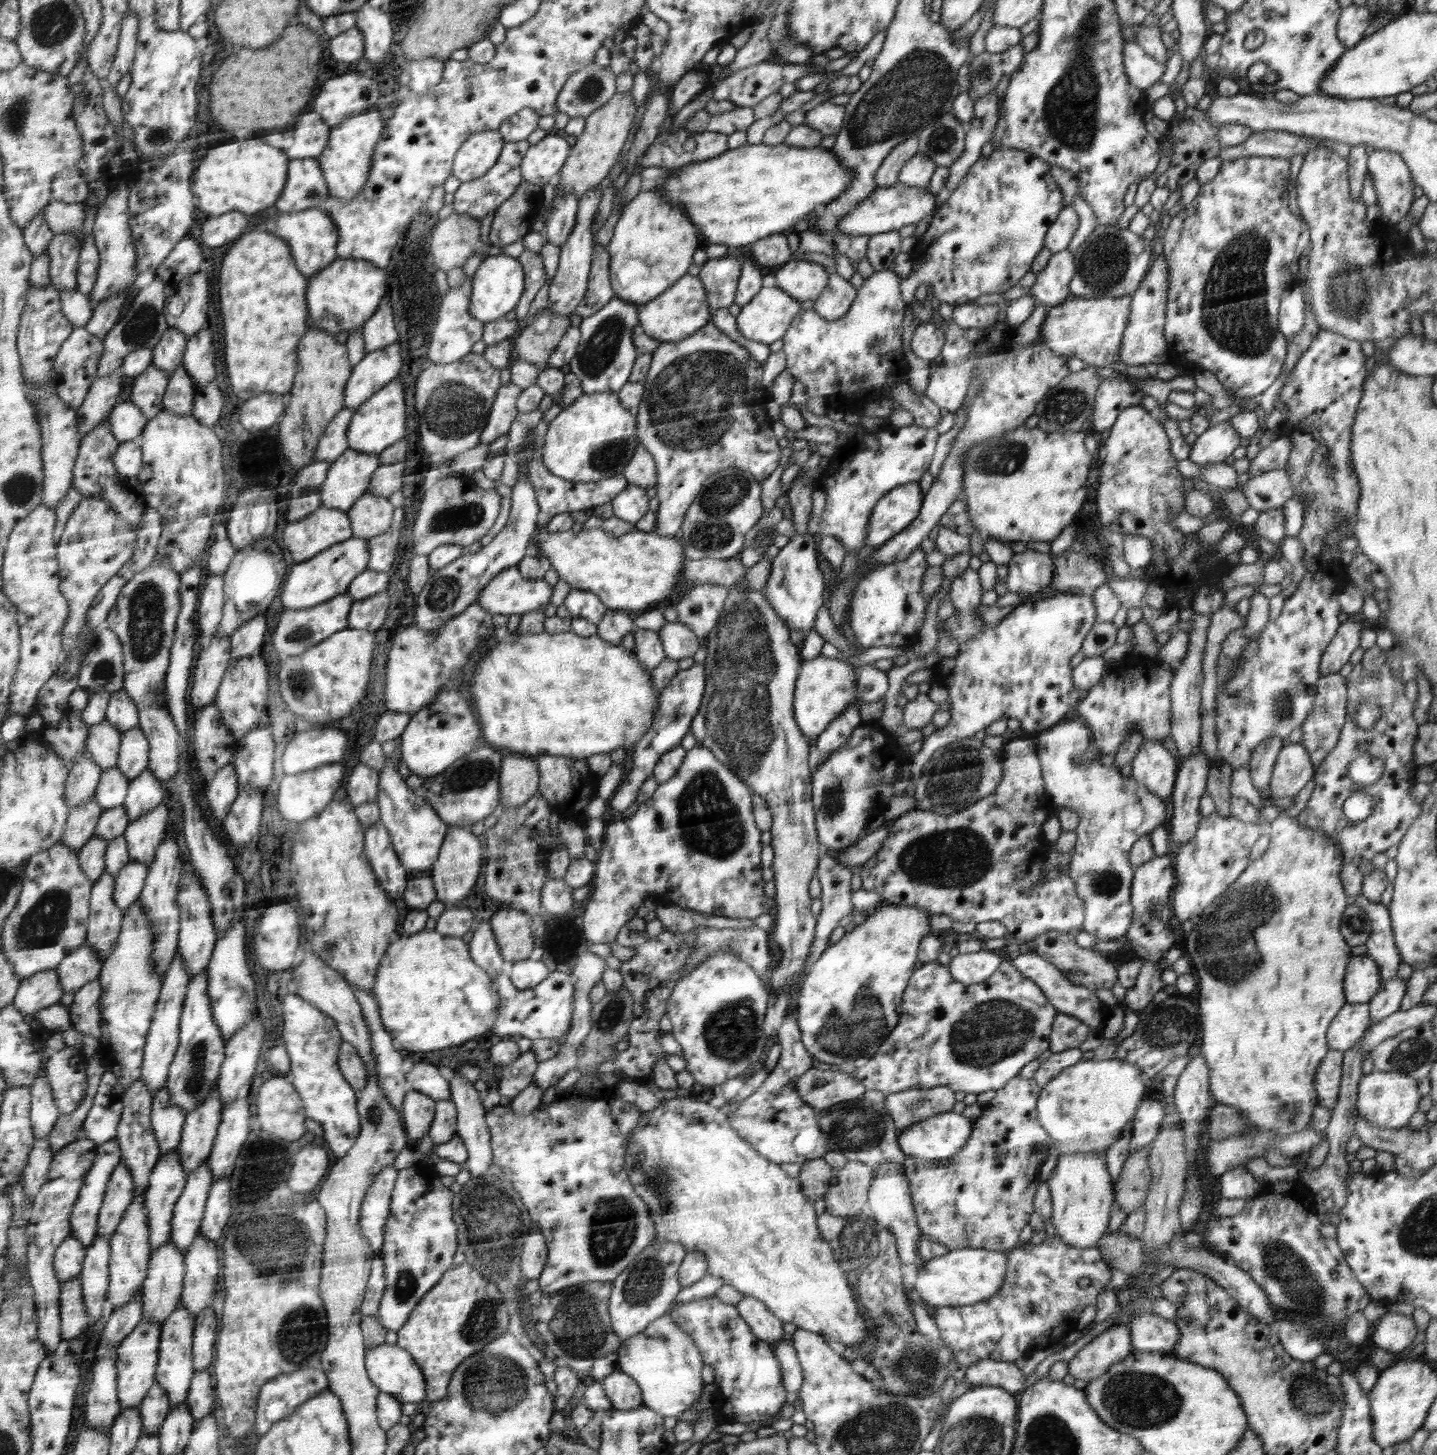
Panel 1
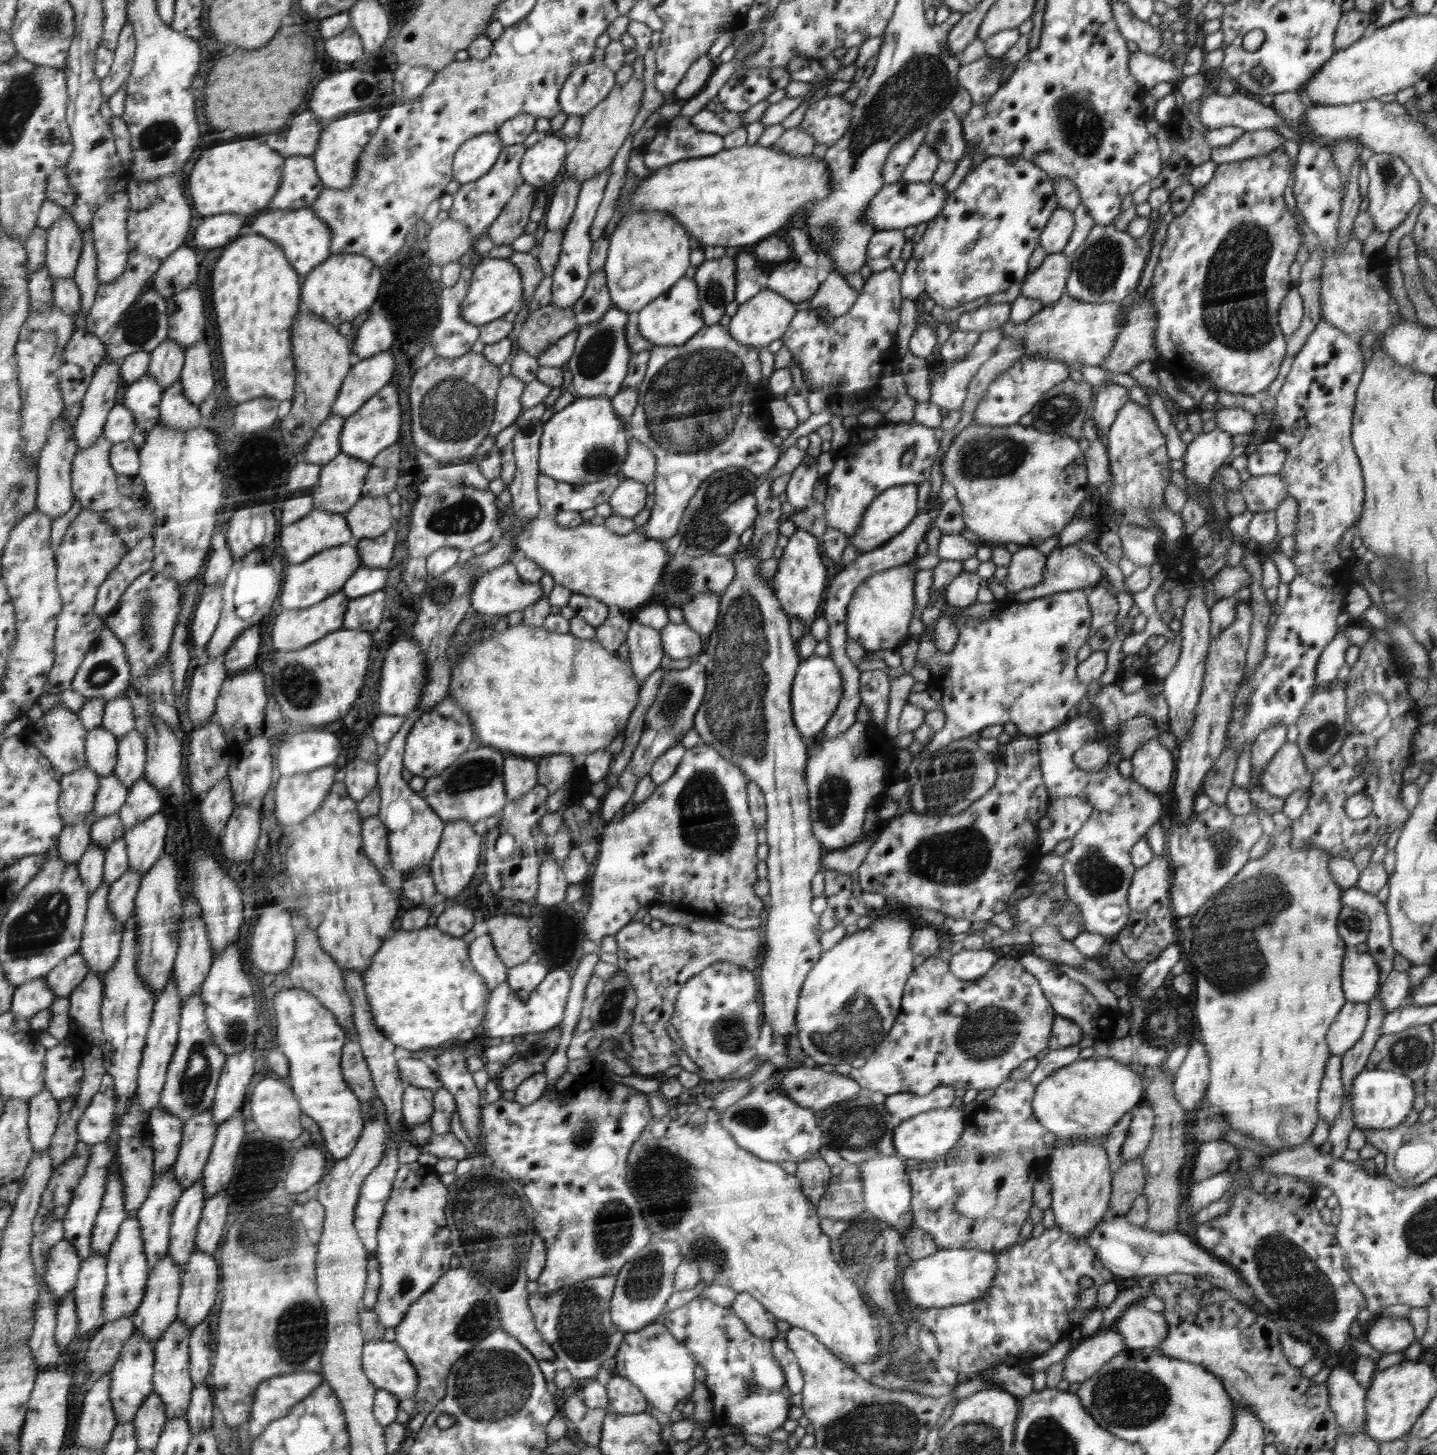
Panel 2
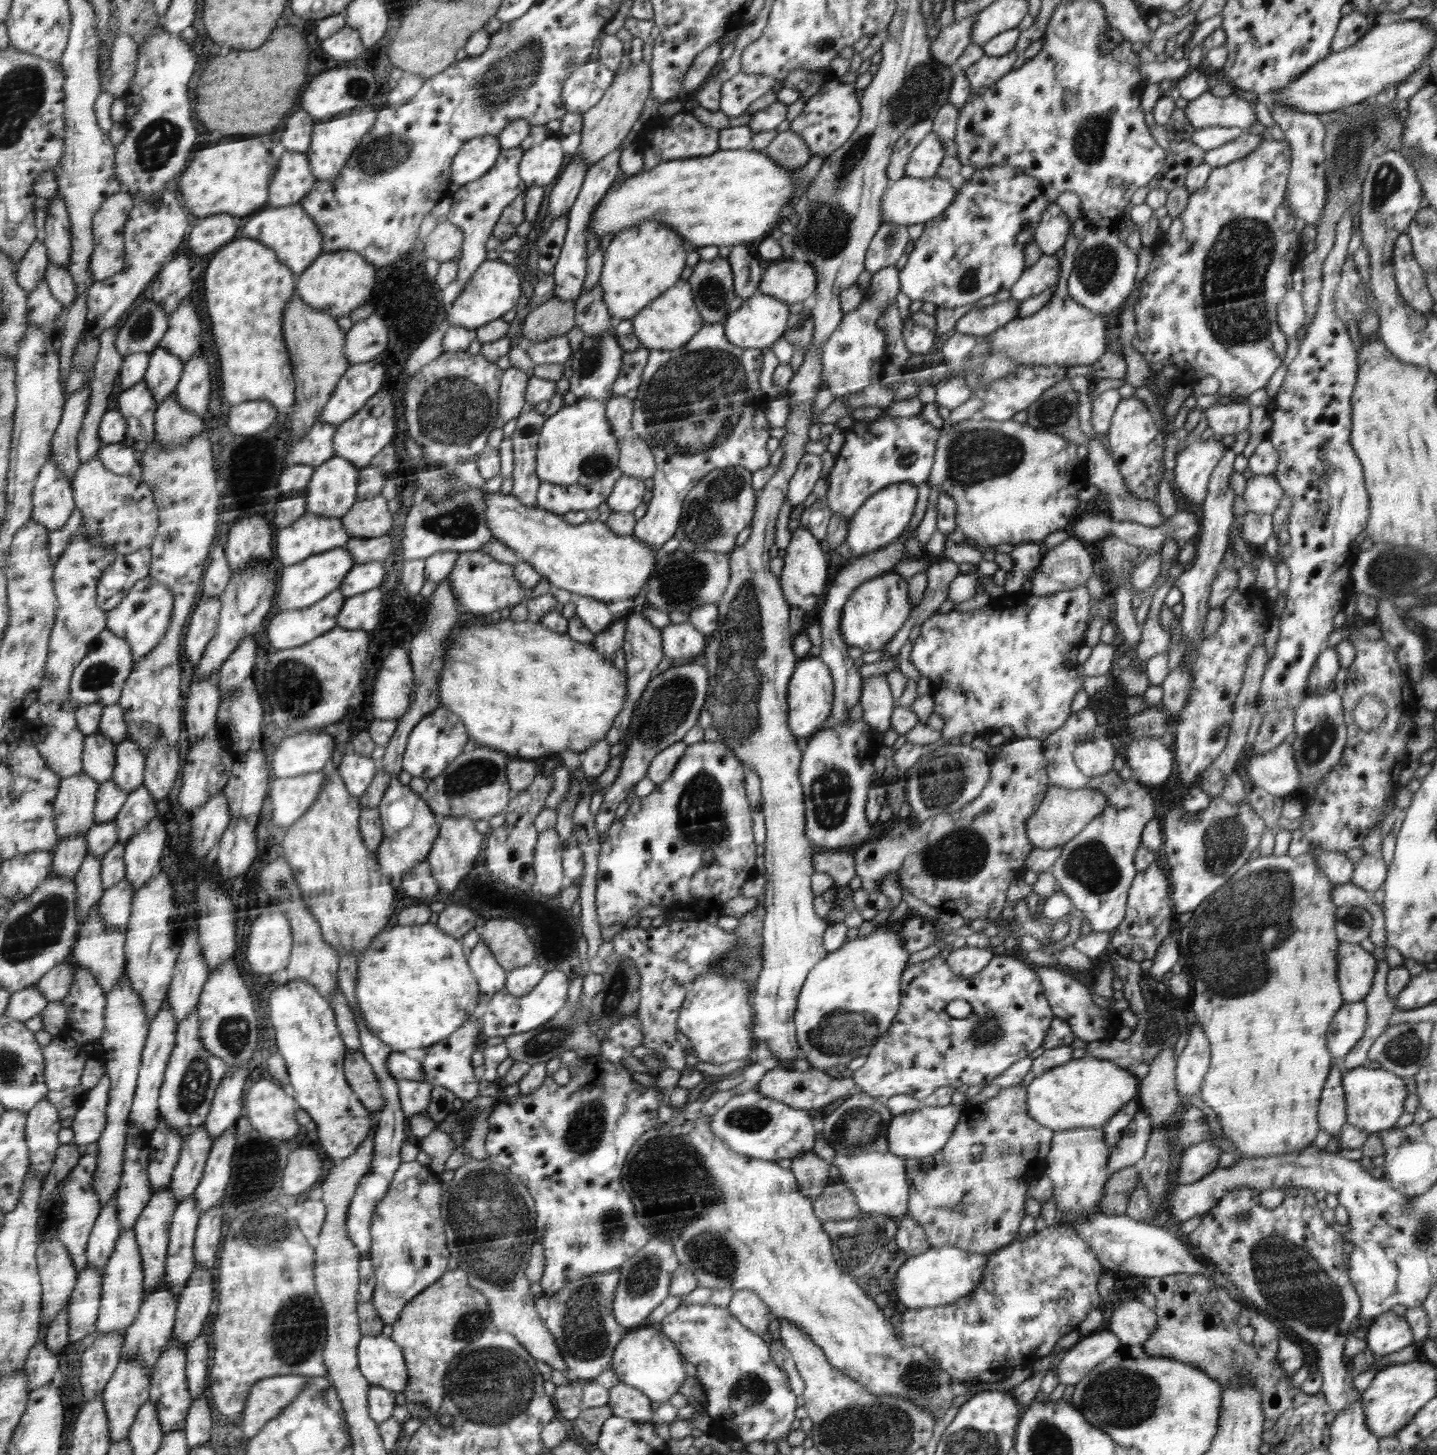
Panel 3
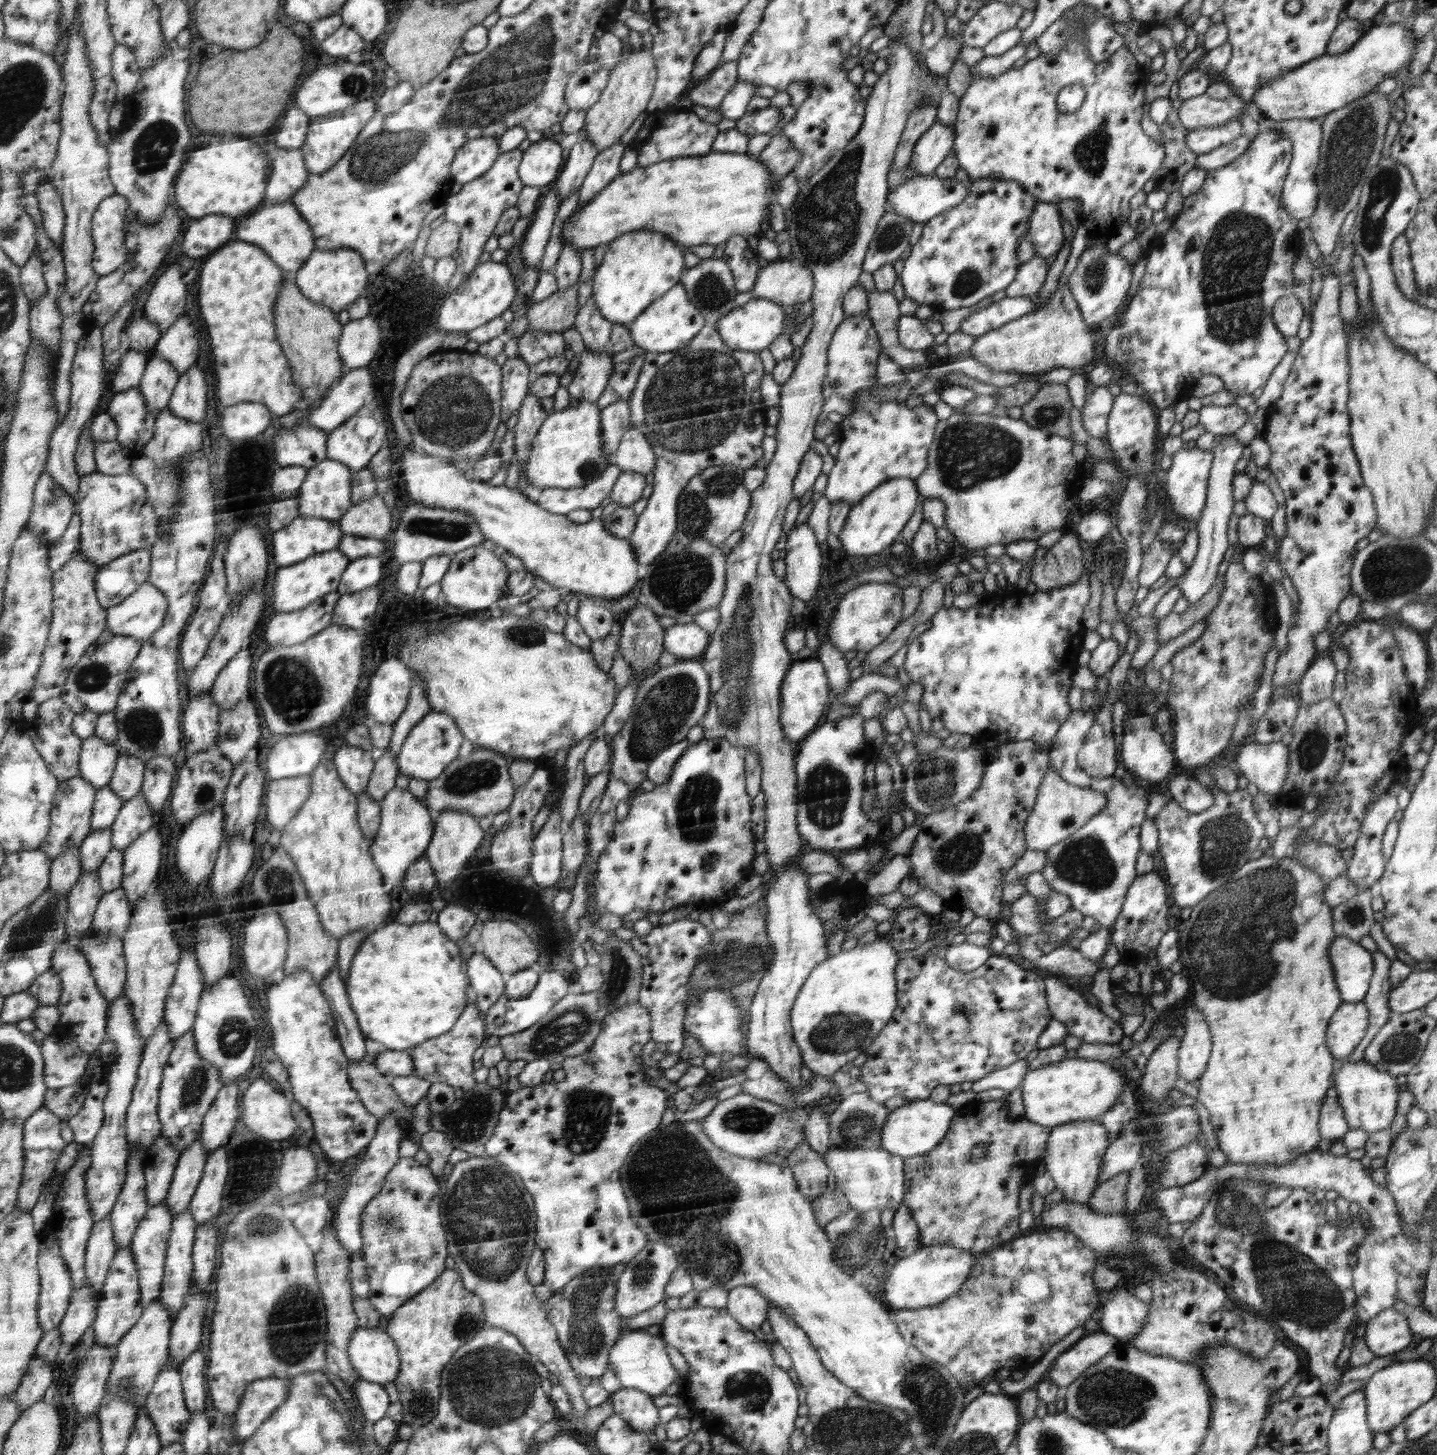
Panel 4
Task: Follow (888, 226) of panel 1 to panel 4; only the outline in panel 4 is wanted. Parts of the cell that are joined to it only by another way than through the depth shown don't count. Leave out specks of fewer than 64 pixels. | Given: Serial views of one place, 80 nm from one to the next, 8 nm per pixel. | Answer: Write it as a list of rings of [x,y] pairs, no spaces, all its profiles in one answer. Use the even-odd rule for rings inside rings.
[[[936,174],[918,176],[902,181],[896,189],[889,193],[888,207],[894,209],[900,216],[908,218],[913,223],[930,221],[939,214],[962,204],[968,196],[967,183],[957,181],[954,177],[939,177]]]

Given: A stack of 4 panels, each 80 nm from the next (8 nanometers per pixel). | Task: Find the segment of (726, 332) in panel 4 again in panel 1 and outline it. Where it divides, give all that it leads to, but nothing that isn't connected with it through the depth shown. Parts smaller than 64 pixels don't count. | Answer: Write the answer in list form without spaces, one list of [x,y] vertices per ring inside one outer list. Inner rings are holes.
[[[762,287],[760,293],[735,317],[744,339],[771,345],[785,337],[800,314],[800,304],[781,287]]]

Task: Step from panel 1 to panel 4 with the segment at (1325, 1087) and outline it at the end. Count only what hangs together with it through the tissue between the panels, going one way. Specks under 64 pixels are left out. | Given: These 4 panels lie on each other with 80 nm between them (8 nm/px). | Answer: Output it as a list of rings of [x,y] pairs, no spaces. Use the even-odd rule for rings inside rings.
[[[1330,1079],[1330,1089],[1326,1092],[1320,1109],[1319,1131],[1321,1138],[1327,1138],[1334,1142],[1342,1140],[1344,1134],[1348,1132],[1349,1124],[1346,1122],[1342,1107],[1339,1105],[1334,1079]]]

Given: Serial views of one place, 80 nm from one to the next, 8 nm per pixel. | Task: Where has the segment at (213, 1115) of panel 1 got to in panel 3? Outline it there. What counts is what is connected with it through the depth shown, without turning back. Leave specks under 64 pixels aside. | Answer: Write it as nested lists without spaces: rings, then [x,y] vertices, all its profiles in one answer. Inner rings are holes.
[[[204,1124],[185,1137],[181,1158],[169,1184],[178,1205],[189,1196],[193,1196],[198,1188],[212,1143],[213,1140],[209,1137]]]

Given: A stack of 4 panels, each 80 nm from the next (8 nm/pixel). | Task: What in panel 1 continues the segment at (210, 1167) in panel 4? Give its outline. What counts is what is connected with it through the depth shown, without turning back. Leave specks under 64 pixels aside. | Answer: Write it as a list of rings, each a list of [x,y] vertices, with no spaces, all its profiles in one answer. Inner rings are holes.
[[[243,1089],[239,1094],[240,1096],[236,1097],[230,1105],[223,1107],[218,1134],[212,1152],[206,1160],[212,1167],[213,1182],[222,1176],[229,1176],[244,1140],[248,1138],[248,1134],[252,1134],[248,1128],[250,1102],[246,1096],[250,1093],[248,1089]]]

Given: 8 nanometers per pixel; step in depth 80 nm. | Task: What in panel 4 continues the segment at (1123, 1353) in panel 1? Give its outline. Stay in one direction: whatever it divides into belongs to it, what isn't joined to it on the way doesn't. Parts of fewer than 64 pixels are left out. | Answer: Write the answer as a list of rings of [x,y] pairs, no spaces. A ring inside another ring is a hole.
[[[1096,1331],[1082,1336],[1063,1354],[1053,1361],[1043,1379],[1053,1382],[1061,1391],[1074,1382],[1086,1369],[1094,1366],[1118,1344],[1114,1336]]]

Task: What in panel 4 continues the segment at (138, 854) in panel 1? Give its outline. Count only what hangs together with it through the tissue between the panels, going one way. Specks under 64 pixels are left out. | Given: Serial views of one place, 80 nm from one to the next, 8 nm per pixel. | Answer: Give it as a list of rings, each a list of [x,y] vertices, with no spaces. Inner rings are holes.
[[[154,824],[124,849],[125,879],[121,886],[125,888],[132,908],[139,904],[152,880],[158,876],[158,868],[162,862],[162,846],[162,836]]]

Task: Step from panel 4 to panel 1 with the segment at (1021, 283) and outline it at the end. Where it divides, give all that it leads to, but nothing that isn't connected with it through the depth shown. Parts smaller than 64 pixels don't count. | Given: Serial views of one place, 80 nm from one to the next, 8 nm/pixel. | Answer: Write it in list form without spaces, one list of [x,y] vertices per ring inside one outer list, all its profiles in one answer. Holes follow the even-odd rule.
[[[1068,249],[1061,250],[1057,253],[1052,253],[1050,260],[1045,264],[1045,267],[1036,274],[1036,281],[1030,288],[1029,295],[1035,298],[1037,304],[1047,304],[1048,306],[1056,306],[1065,301],[1066,297],[1071,295],[1069,284],[1076,272],[1074,266],[1073,253]]]

